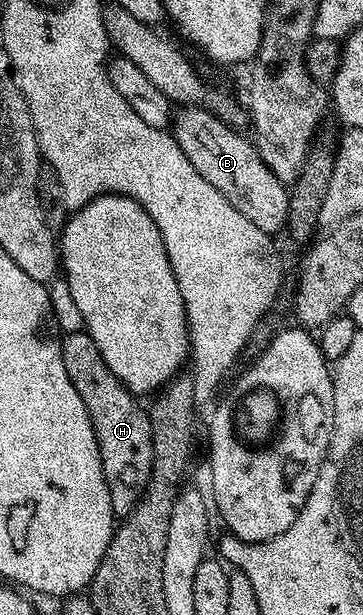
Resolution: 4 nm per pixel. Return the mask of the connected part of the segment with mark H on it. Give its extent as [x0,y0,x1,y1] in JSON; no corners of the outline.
[60,331,152,513]

